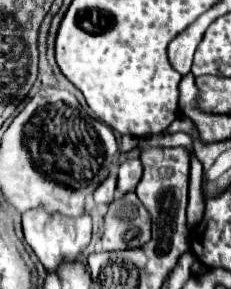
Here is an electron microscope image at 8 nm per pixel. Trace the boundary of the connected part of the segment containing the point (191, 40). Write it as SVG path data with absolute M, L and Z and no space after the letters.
M200 18L190 24L184 32L180 32L168 46L168 58L174 70L178 70L180 74L188 74L190 66L192 66L192 58L194 52L204 36L206 28L200 28Z

